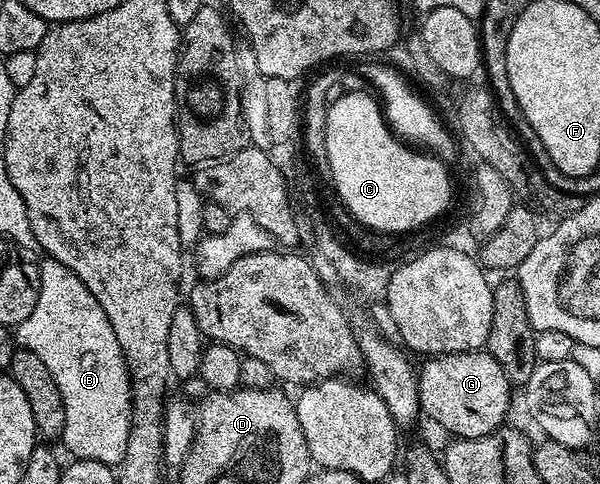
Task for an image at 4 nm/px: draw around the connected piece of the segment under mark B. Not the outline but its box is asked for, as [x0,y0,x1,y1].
[16,259,132,467]

